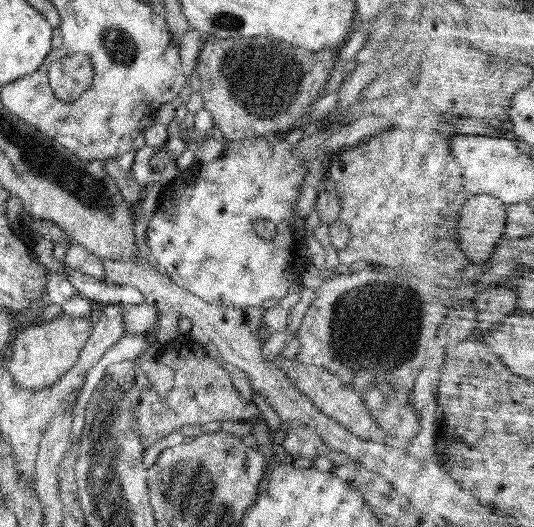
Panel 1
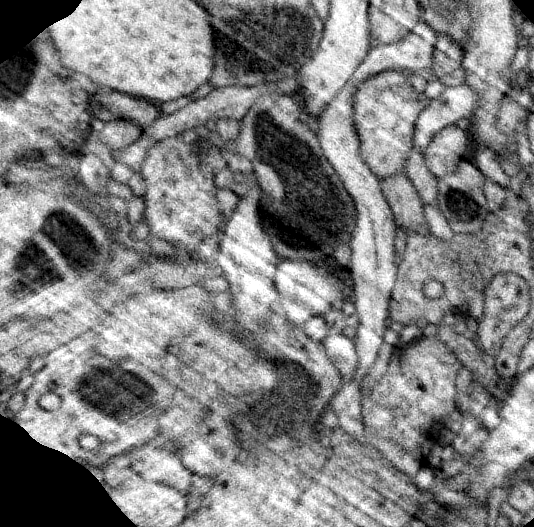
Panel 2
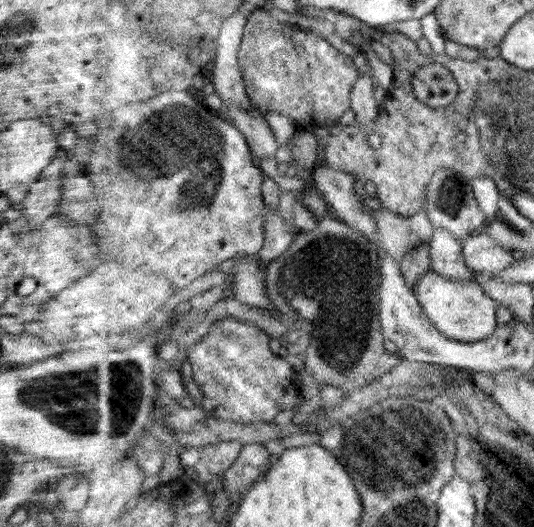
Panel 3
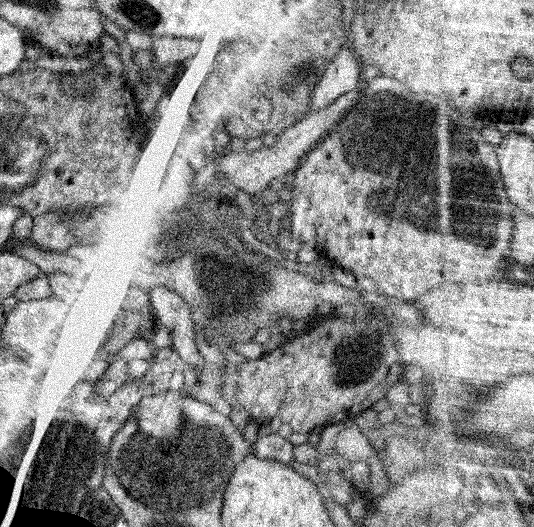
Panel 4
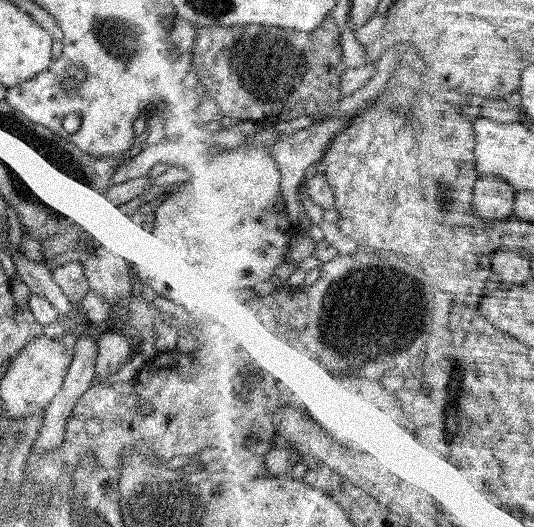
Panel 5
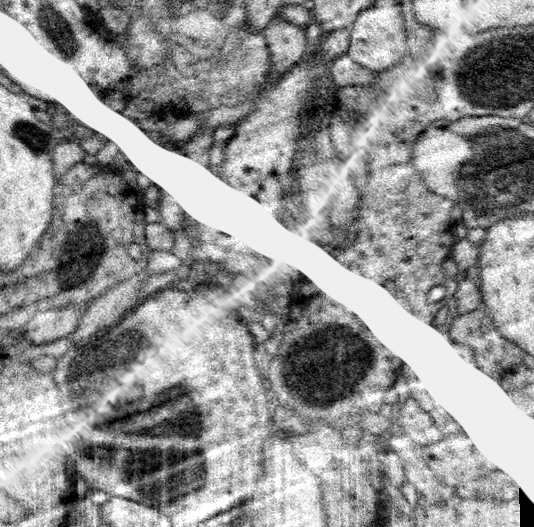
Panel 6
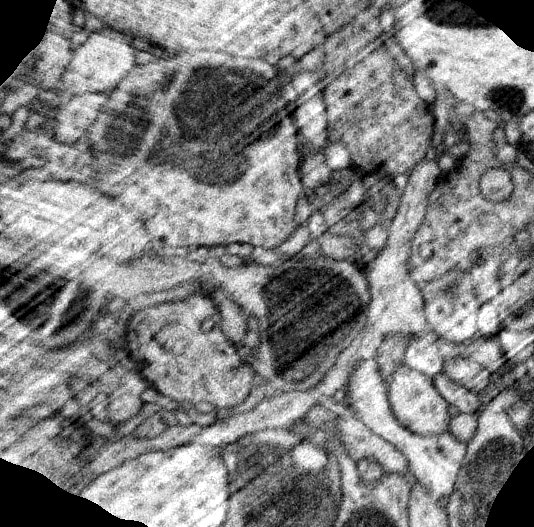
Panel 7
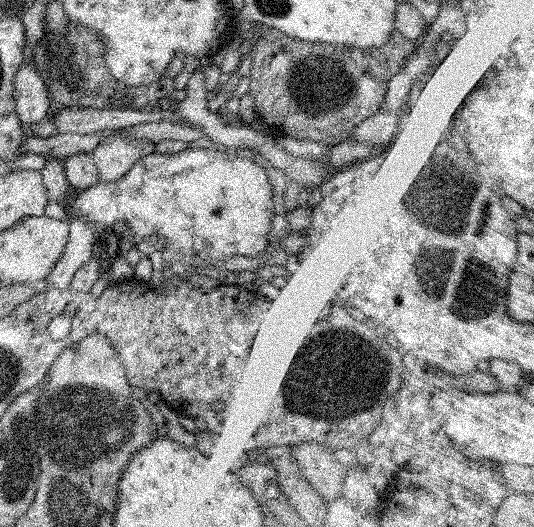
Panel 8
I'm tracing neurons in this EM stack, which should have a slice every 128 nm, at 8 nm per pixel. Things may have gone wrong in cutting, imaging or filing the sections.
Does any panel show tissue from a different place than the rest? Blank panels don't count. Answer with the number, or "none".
none

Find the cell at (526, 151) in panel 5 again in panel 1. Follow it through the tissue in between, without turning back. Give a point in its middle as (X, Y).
(494, 166)

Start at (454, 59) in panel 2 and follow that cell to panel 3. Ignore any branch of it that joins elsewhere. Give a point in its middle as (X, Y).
(520, 300)

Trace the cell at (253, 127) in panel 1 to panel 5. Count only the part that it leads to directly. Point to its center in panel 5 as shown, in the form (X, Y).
(255, 76)

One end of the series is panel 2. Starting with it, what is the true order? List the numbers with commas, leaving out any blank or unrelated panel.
2, 3, 7, 4, 6, 8, 5, 1

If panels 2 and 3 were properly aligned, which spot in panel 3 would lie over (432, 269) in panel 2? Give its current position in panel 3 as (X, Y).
(392, 157)

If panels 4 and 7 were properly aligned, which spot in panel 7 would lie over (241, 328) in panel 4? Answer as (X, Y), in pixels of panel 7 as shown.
(282, 345)

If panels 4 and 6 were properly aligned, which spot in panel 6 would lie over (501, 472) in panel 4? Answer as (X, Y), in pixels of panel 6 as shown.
(429, 524)

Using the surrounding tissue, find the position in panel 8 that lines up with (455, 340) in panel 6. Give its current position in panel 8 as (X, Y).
(273, 471)

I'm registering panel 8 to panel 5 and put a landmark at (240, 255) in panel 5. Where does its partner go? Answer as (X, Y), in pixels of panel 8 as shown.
(216, 244)

